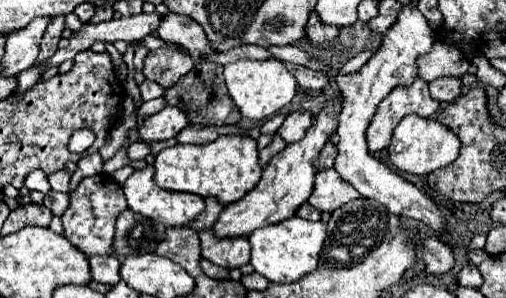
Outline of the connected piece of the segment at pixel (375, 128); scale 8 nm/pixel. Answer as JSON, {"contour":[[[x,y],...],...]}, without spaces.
{"contour":[[[417,78],[411,86],[395,88],[387,98],[381,100],[365,132],[369,154],[375,154],[389,146],[391,134],[403,116],[417,114],[421,118],[429,118],[437,110],[439,110],[439,102],[431,98],[425,80]]]}

